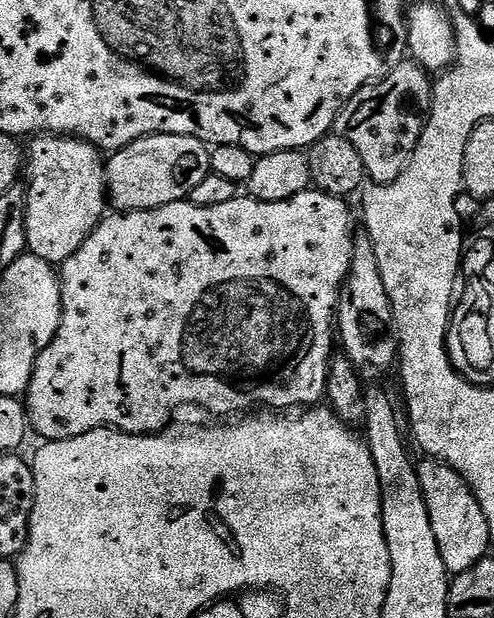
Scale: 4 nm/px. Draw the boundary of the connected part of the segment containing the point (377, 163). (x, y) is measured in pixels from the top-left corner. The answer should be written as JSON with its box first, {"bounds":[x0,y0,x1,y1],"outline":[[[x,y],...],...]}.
{"bounds":[334,58,433,182],"outline":[[[404,58],[385,79],[366,84],[340,110],[335,119],[334,135],[345,138],[345,142],[350,142],[353,150],[361,154],[367,176],[372,181],[393,182],[411,161],[427,125],[427,113],[431,111],[432,87],[433,80],[427,69]]]}

